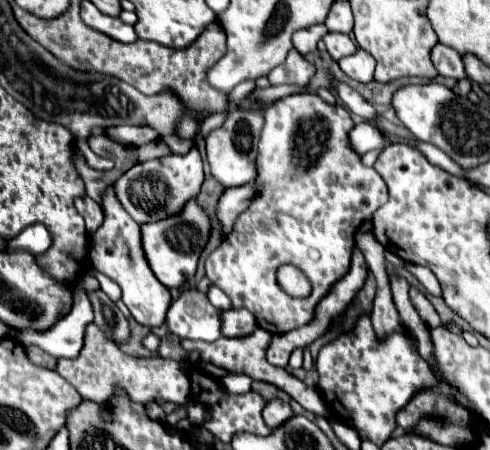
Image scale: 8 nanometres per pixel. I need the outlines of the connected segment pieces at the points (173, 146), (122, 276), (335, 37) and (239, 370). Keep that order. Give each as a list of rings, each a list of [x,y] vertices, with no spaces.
[[[174,134],[162,137],[161,140],[169,146],[172,153],[179,155],[186,154],[193,146],[196,145],[196,141],[194,139],[190,139],[189,141]]]
[[[108,186],[106,194],[102,194],[102,210],[104,210],[104,222],[90,240],[90,260],[98,272],[106,274],[122,288],[122,302],[126,304],[126,308],[130,310],[132,318],[138,324],[150,328],[160,326],[166,320],[172,296],[168,288],[156,280],[144,258],[140,226],[126,214],[126,210],[122,210],[122,204],[114,194],[114,186]]]
[[[328,32],[324,36],[324,44],[328,48],[328,54],[334,58],[334,60],[340,60],[344,56],[350,56],[354,54],[356,50],[356,44],[350,40],[350,36],[346,34],[338,34],[338,32]]]
[[[258,328],[254,334],[244,336],[244,338],[220,338],[216,342],[192,342],[192,340],[184,340],[182,346],[186,352],[196,350],[200,354],[202,360],[212,362],[224,370],[228,370],[230,374],[248,374],[252,380],[262,380],[262,382],[270,382],[274,386],[278,386],[280,390],[284,390],[286,394],[290,394],[304,410],[312,412],[312,414],[320,414],[320,416],[330,416],[330,410],[326,406],[326,402],[322,400],[320,392],[316,388],[306,386],[304,382],[300,382],[298,378],[294,378],[286,368],[278,368],[268,364],[266,360],[266,346],[270,342],[272,334],[268,334],[266,330]]]

